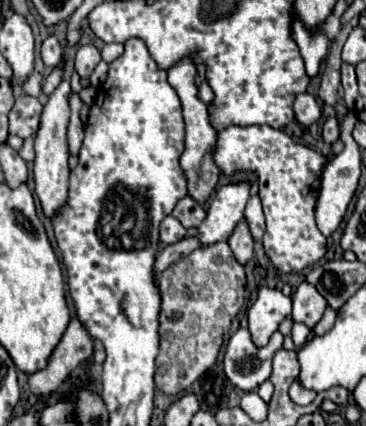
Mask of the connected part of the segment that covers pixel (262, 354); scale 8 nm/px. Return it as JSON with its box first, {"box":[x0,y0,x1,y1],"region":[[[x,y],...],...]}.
{"box":[224,329,284,391],"region":[[[238,329],[224,351],[224,371],[228,379],[242,391],[254,391],[270,377],[272,355],[282,347],[284,335],[276,331],[262,349],[254,347],[248,329]]]}

